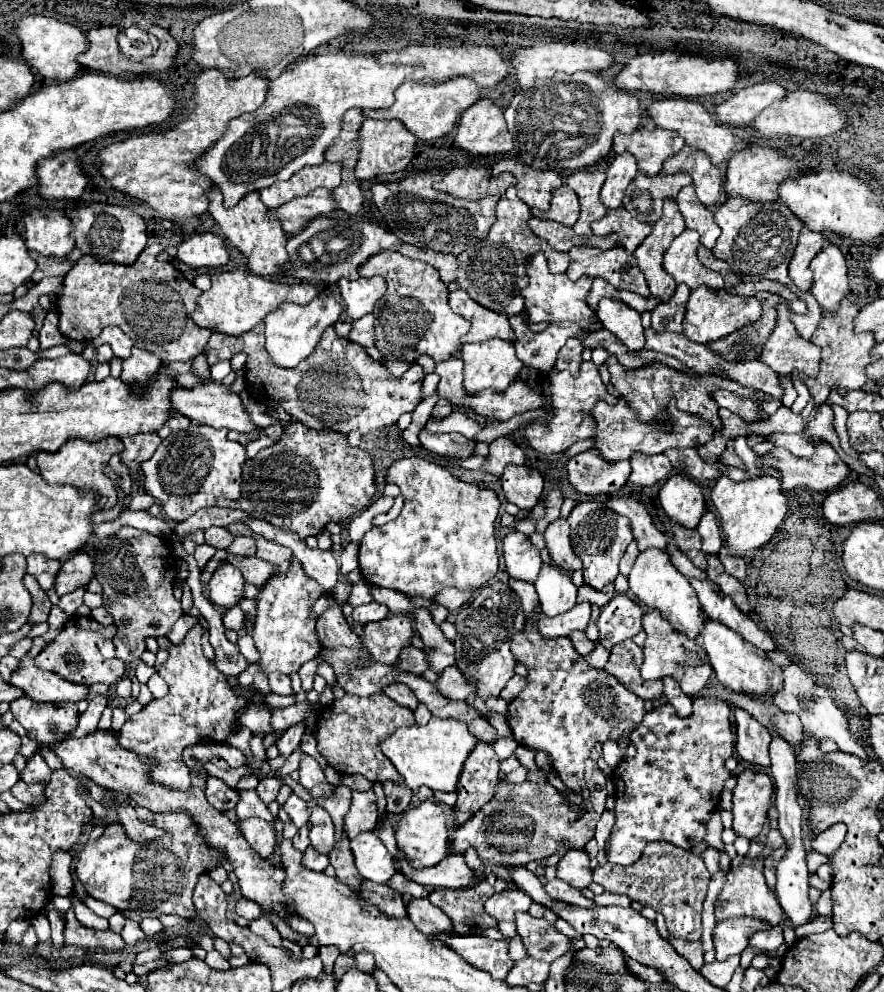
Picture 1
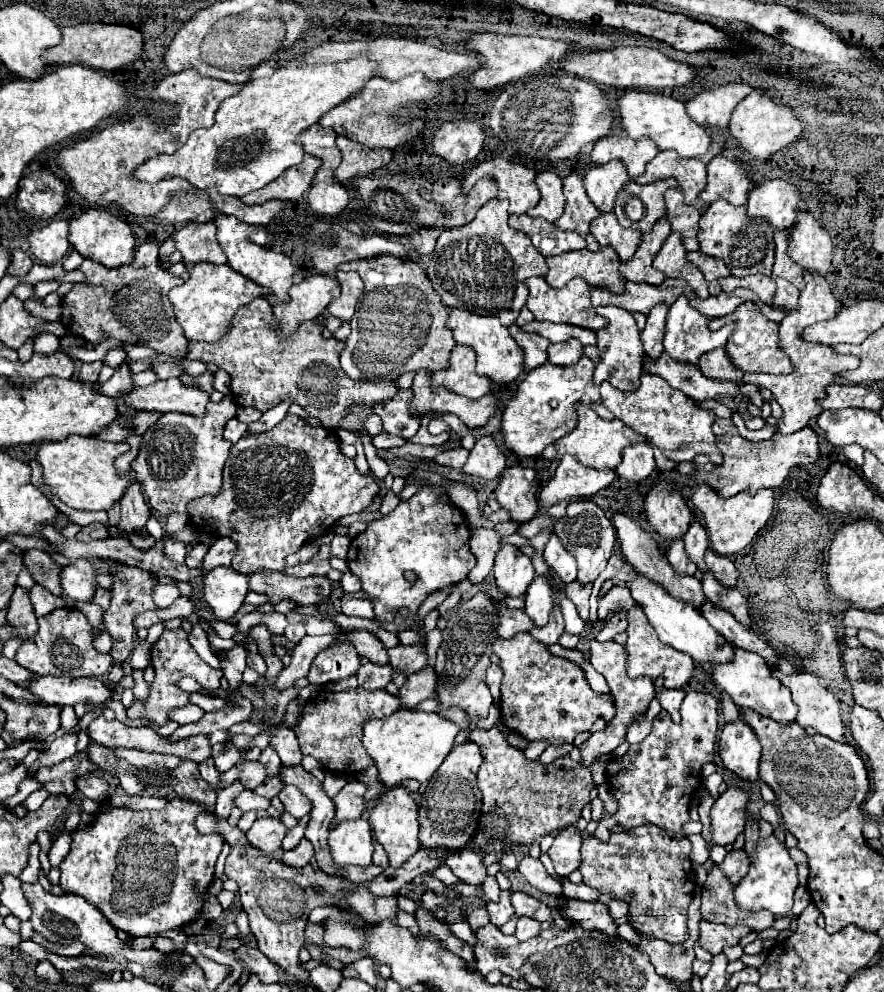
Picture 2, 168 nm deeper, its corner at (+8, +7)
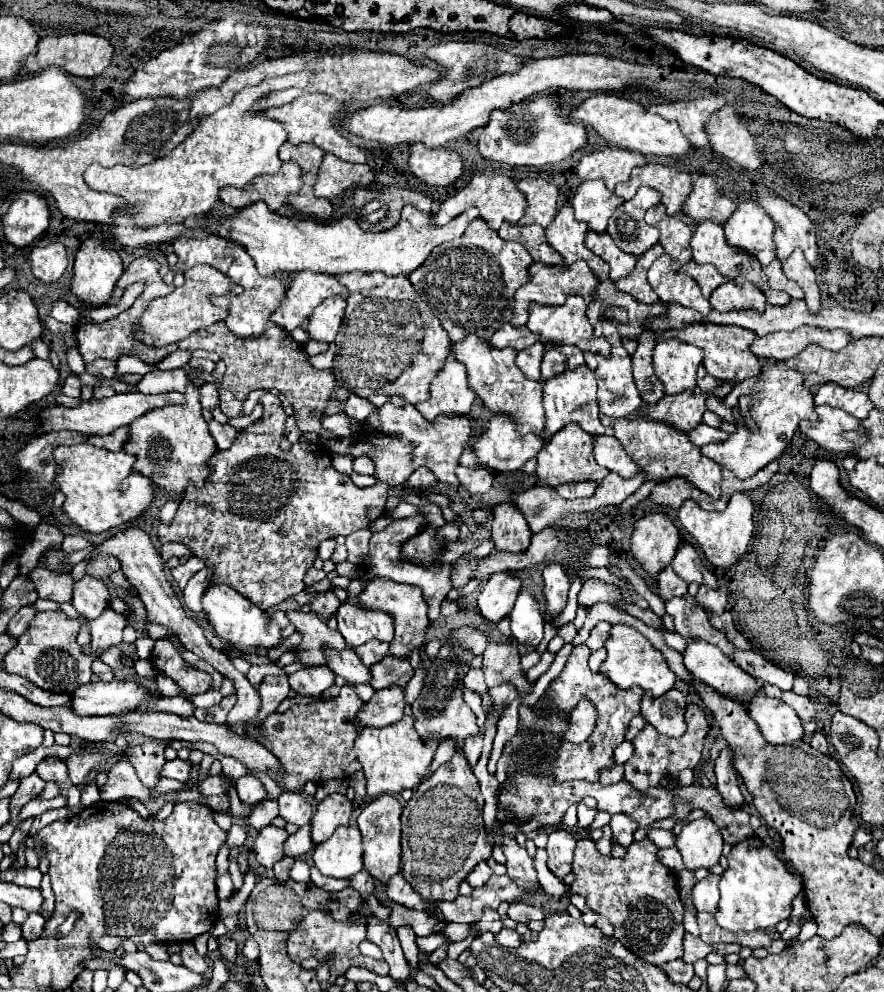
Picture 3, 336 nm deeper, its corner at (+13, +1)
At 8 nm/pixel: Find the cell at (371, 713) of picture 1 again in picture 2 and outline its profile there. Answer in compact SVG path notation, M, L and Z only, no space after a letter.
M355 688L347 692L321 692L301 710L301 720L293 726L301 752L317 758L327 772L357 774L373 766L373 758L363 748L363 726L371 718L385 718L399 710L399 698L385 690Z

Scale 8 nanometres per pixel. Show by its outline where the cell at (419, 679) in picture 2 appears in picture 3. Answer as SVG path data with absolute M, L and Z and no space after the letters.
M388 686L384 690L378 690L372 700L366 702L364 710L358 714L360 726L388 726L392 722L402 720L406 708L404 700L404 688L402 686Z

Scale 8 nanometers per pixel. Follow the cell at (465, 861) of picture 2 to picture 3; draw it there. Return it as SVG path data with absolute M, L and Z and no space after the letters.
M482 860L476 864L476 868L466 876L466 882L472 886L472 888L480 888L486 884L486 880L492 876L492 868L488 868L488 864Z

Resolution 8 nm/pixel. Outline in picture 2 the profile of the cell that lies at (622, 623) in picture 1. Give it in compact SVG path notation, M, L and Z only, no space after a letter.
M615 612L611 618L607 618L607 622L603 624L603 628L595 634L595 640L599 640L599 642L613 640L613 636L619 634L619 632L625 632L625 628L627 628L627 616L625 616L625 612Z

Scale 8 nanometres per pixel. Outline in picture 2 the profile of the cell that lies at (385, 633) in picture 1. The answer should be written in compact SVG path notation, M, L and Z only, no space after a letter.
M341 640L333 644L331 648L323 650L313 660L307 680L317 686L327 684L327 682L337 682L337 680L353 676L359 670L359 666L361 662L355 648L347 640Z

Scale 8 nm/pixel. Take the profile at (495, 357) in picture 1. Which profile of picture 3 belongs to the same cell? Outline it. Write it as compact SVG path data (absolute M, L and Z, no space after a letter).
M448 356L440 374L432 380L430 400L416 404L418 412L430 422L438 414L468 414L476 392L468 386L464 364Z

